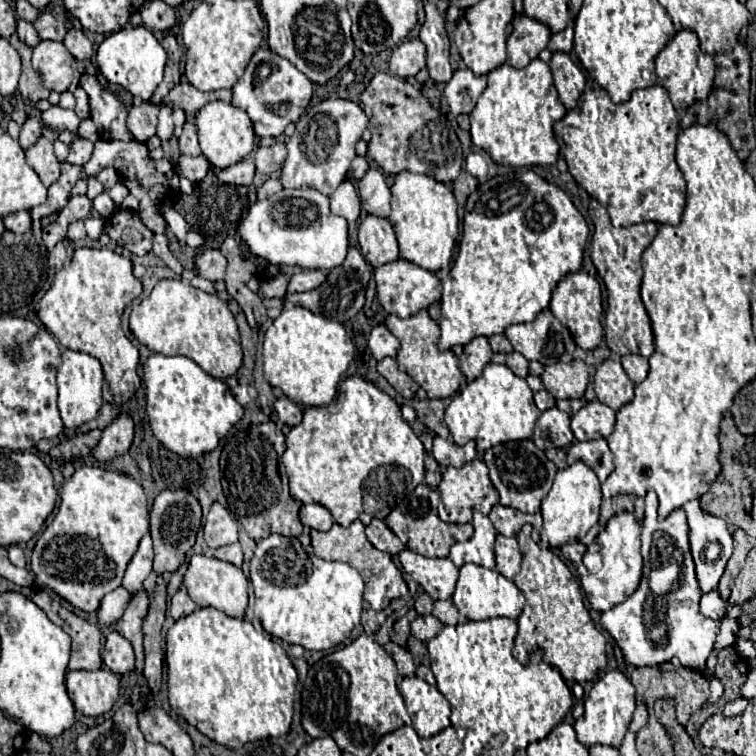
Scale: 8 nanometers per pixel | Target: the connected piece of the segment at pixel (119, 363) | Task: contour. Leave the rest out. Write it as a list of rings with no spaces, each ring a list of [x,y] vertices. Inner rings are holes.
[[[78,248],[72,256],[70,266],[56,272],[52,288],[40,300],[38,318],[42,320],[46,330],[50,334],[54,334],[64,348],[86,352],[100,360],[100,364],[104,368],[104,378],[106,378],[102,398],[104,398],[104,402],[110,402],[110,404],[128,402],[134,396],[134,392],[140,388],[138,348],[126,338],[126,334],[122,332],[122,326],[120,326],[124,308],[140,294],[142,294],[142,282],[138,278],[134,278],[132,262],[128,258],[112,252],[110,248]]]

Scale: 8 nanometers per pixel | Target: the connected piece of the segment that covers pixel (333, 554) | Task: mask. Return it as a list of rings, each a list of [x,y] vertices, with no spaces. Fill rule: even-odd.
[[[354,520],[348,528],[342,528],[340,524],[334,524],[328,532],[318,532],[318,530],[312,530],[310,532],[310,538],[312,538],[312,548],[314,548],[314,554],[318,558],[324,558],[324,560],[338,560],[338,562],[346,562],[350,564],[352,568],[356,568],[360,572],[360,576],[364,578],[366,582],[366,590],[364,590],[364,600],[374,608],[374,610],[384,610],[390,600],[394,598],[400,598],[400,596],[407,597],[409,595],[409,589],[402,576],[402,572],[398,570],[398,566],[392,562],[392,556],[386,554],[386,552],[380,552],[376,550],[366,534],[364,534],[364,524],[360,520]]]

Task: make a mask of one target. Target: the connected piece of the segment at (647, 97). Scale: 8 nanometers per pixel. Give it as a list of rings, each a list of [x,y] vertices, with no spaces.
[[[660,84],[634,90],[630,100],[624,104],[614,104],[604,88],[588,88],[580,96],[578,106],[570,110],[560,122],[556,122],[554,132],[562,146],[570,174],[592,198],[596,198],[608,210],[614,226],[632,226],[638,222],[670,226],[680,224],[686,198],[686,182],[676,164],[678,114],[668,98],[668,92]]]

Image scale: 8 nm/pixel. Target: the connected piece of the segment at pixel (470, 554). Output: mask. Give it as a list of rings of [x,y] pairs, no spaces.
[[[476,512],[474,520],[474,536],[466,542],[456,542],[450,548],[450,560],[454,562],[456,568],[472,562],[484,568],[494,568],[494,540],[496,540],[496,530],[488,516]]]

